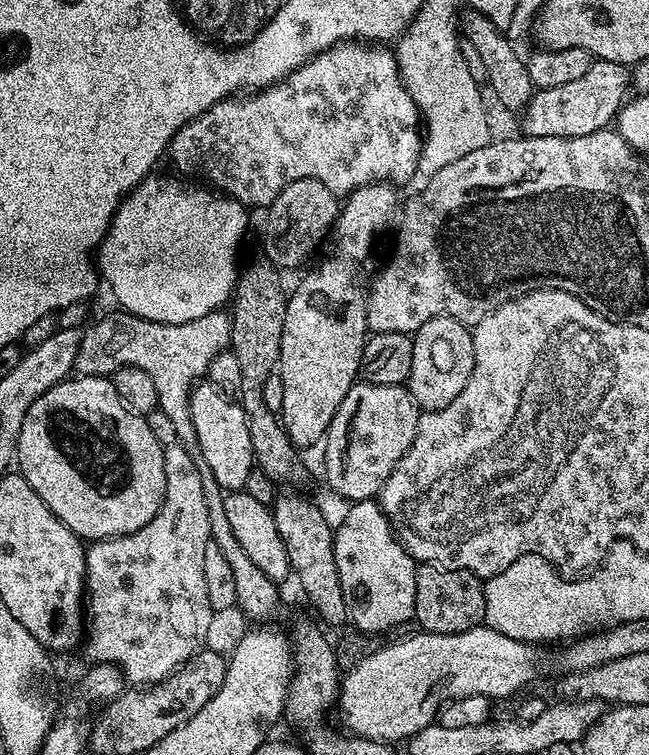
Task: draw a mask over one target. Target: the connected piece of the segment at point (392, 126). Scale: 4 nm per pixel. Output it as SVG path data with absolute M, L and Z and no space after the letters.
M341 42L335 48L329 48L327 52L320 52L312 57L297 72L291 72L286 79L281 80L278 84L271 84L263 90L244 94L248 96L241 95L239 98L219 100L209 112L203 112L198 118L184 124L182 130L178 130L178 134L170 145L170 160L172 156L173 166L178 171L185 172L185 174L180 173L185 177L207 182L219 189L223 195L230 196L233 200L238 200L241 204L251 206L253 209L255 209L254 207L267 209L278 198L278 194L282 190L286 190L286 186L290 186L290 182L298 182L302 178L322 182L330 191L335 192L337 197L344 198L353 192L360 191L362 188L368 188L372 184L408 180L412 175L417 175L422 147L421 133L416 133L417 106L412 100L411 94L407 92L403 78L400 77L400 66L395 55L391 51L375 52L372 48L375 47L364 42Z

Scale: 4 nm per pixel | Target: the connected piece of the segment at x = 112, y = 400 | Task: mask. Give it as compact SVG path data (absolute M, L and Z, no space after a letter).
M76 374L67 380L63 380L61 384L54 385L50 390L43 392L32 403L30 410L26 410L26 418L22 422L22 430L18 434L14 460L18 465L20 475L26 478L26 482L30 482L30 486L38 494L38 498L42 498L42 502L46 502L46 506L50 506L52 513L75 536L80 537L85 542L95 542L98 540L110 540L113 536L129 536L132 532L142 530L142 526L146 526L146 522L150 522L156 517L166 494L164 450L165 445L160 444L158 438L154 438L154 434L150 434L150 426L147 419L139 416L137 412L133 412L131 408L124 405L118 390L114 390L111 379L102 376L81 376Z

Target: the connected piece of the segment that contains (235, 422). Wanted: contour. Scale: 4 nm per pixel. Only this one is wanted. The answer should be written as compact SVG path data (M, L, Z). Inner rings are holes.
M201 382L192 389L190 412L194 422L194 430L198 434L198 444L202 446L202 458L210 462L210 470L217 479L218 486L225 493L247 489L248 479L254 470L254 453L250 446L250 426L244 408L233 397L225 396L224 391L211 382Z

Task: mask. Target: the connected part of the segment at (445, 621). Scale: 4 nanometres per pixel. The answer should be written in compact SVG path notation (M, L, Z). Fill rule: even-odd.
M423 562L416 565L416 614L415 623L420 623L419 627L425 632L433 632L434 634L458 634L465 632L471 628L479 628L485 623L484 611L486 610L486 598L484 597L484 584L479 576L466 570L458 570L457 568L442 568L434 564L425 564Z

